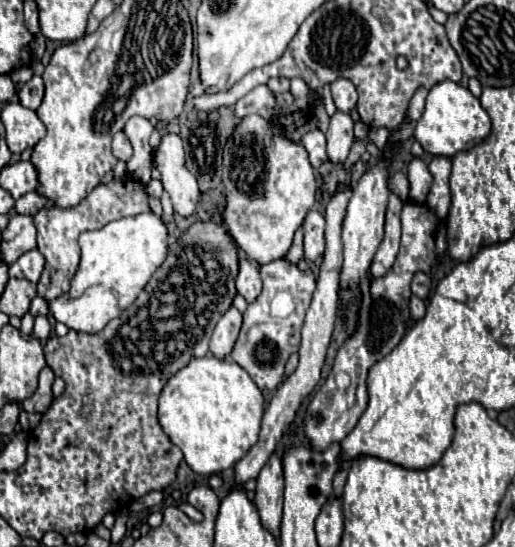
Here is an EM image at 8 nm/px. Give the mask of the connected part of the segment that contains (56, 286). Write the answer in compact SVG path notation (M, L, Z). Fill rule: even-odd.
M128 174L114 178L108 184L100 184L80 204L76 204L72 208L60 208L56 204L50 208L42 208L34 216L34 224L38 230L38 250L46 258L46 268L38 282L38 294L46 300L52 300L54 296L60 296L66 292L66 288L70 286L70 280L78 268L78 262L80 262L78 236L82 232L96 230L96 228L106 226L112 220L118 220L124 216L136 216L142 212L150 212L148 192L142 182L130 178Z

